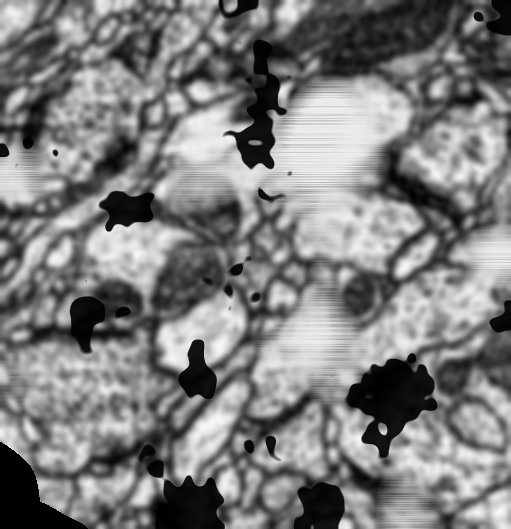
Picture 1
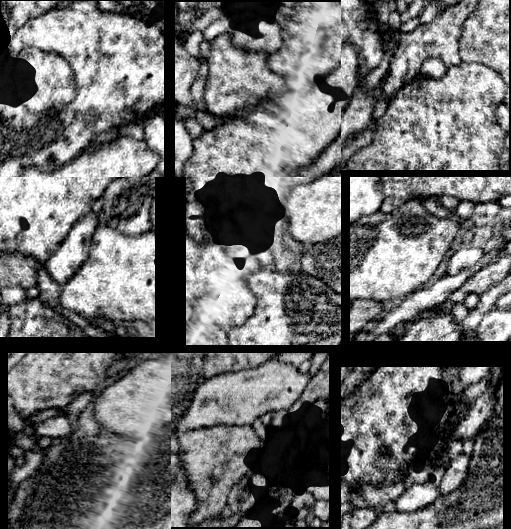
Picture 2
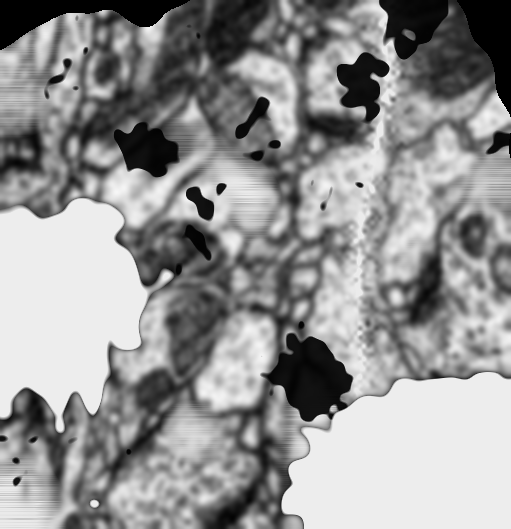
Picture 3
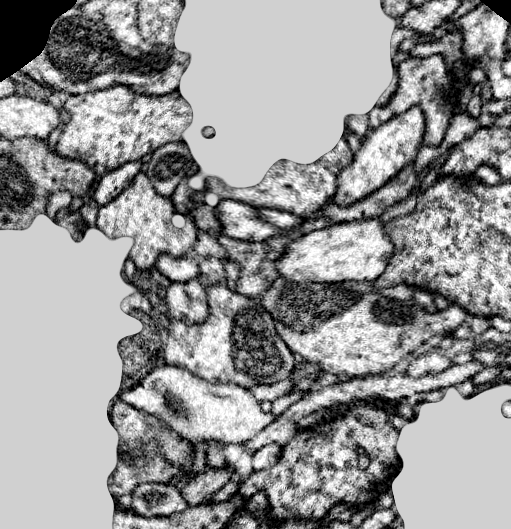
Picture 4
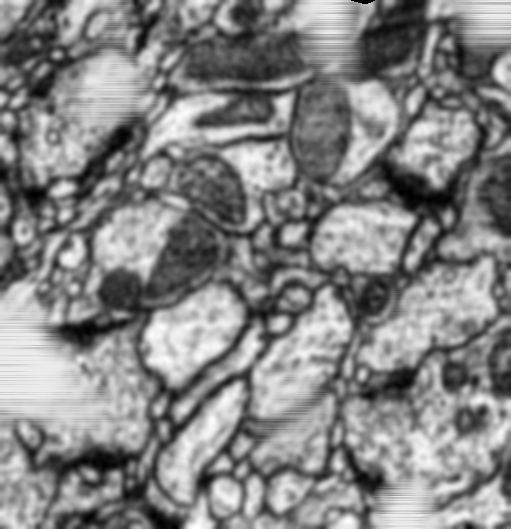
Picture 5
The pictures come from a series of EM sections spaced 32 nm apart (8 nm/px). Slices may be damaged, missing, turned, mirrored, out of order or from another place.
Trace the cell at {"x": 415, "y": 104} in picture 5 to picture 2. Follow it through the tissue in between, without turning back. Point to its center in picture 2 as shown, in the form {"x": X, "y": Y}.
{"x": 55, "y": 427}

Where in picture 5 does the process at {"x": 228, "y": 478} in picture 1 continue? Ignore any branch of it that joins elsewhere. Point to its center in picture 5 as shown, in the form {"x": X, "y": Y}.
{"x": 226, "y": 495}

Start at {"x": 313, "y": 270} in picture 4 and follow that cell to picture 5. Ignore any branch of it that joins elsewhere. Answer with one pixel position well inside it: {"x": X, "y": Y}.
{"x": 177, "y": 343}

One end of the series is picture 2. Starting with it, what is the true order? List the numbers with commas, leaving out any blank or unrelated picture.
2, 4, 1, 3, 5

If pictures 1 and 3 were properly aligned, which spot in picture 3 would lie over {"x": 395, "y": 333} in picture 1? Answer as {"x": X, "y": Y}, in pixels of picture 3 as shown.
{"x": 412, "y": 226}

